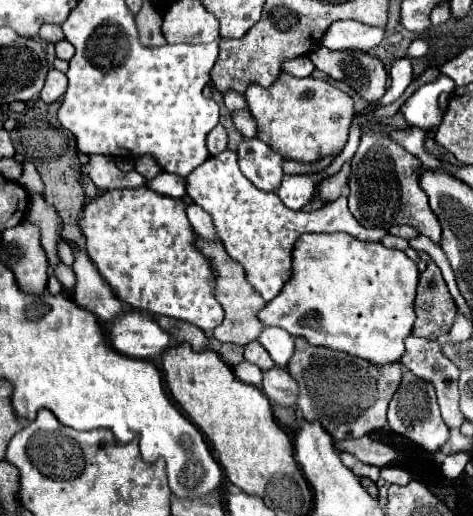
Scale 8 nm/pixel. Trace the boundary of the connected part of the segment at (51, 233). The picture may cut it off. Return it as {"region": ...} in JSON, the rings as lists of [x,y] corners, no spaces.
{"region":[[[32,196],[30,204],[28,204],[26,218],[40,226],[42,248],[46,250],[48,262],[50,264],[60,262],[60,258],[56,256],[56,242],[58,242],[58,228],[62,226],[62,222],[60,222],[60,216],[58,216],[56,208],[52,206],[52,202],[44,196]]]}

